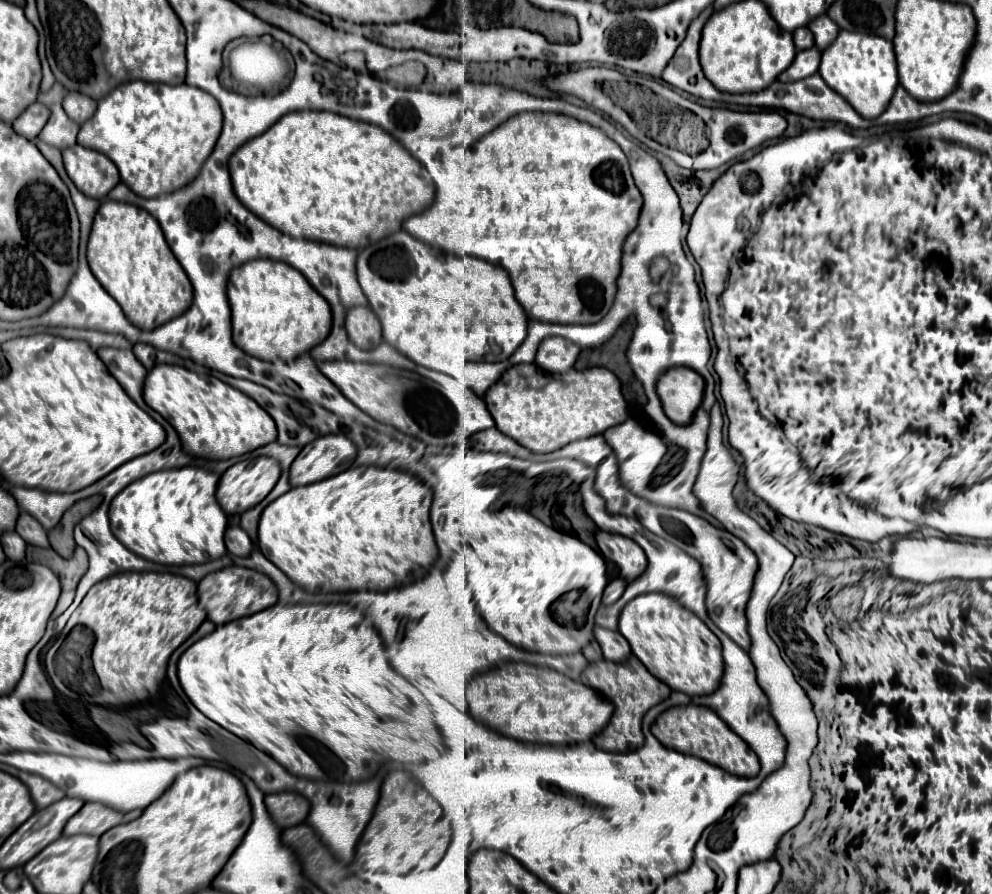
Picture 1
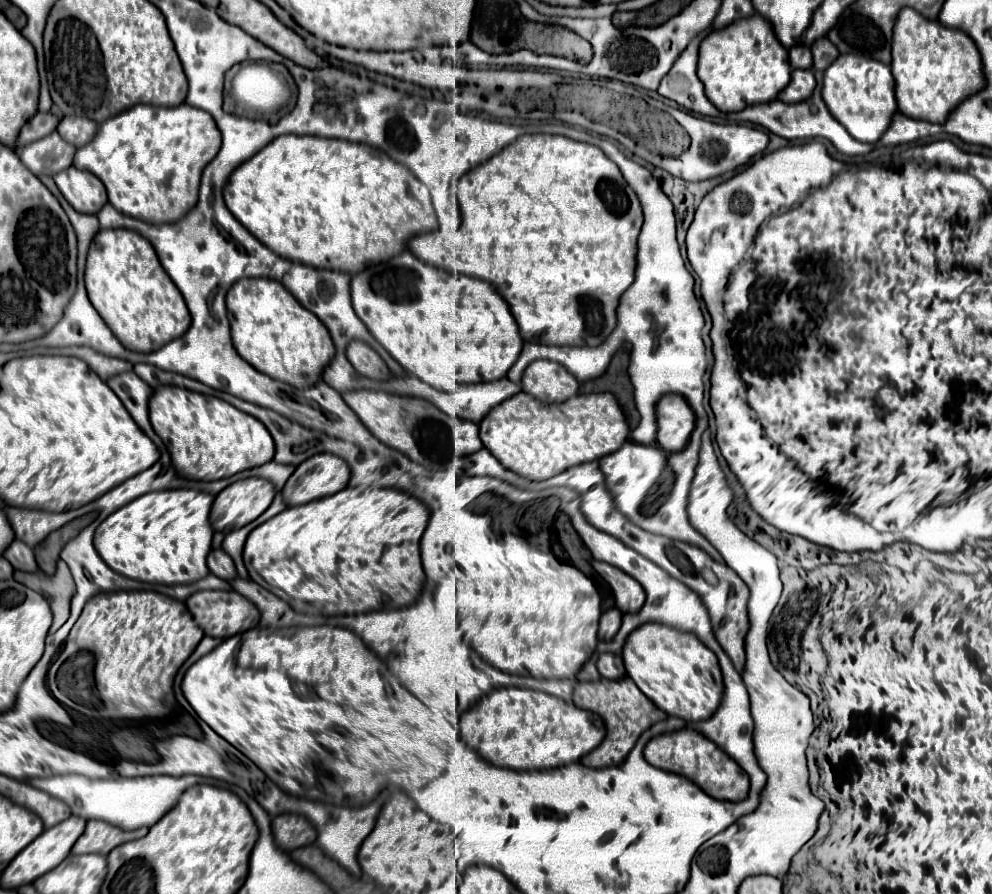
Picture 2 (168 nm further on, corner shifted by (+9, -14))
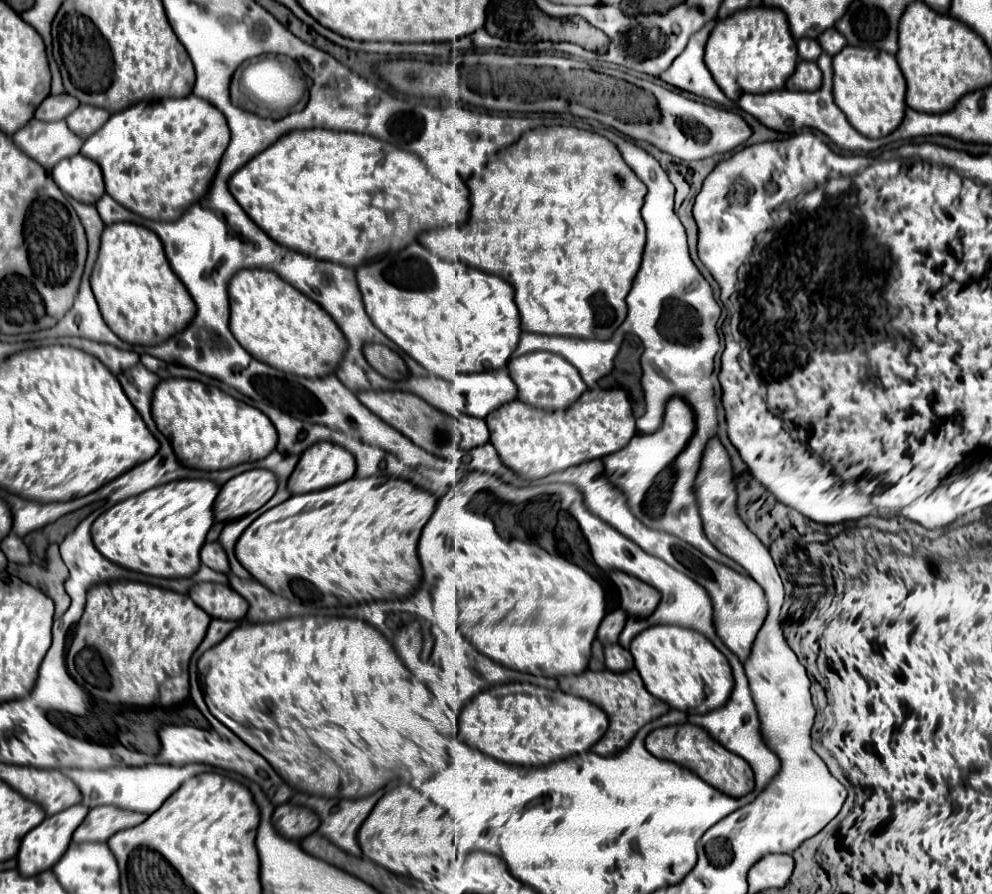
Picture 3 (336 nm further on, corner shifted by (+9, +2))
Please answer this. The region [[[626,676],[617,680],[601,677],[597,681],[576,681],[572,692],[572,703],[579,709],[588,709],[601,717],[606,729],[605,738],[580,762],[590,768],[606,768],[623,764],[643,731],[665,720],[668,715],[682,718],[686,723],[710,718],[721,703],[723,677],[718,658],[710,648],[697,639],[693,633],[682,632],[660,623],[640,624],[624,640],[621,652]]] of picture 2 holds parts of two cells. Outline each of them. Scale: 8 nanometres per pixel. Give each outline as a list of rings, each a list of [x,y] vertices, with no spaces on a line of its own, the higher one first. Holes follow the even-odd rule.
[[[660,623],[640,624],[624,640],[621,652],[626,675],[649,700],[686,723],[710,718],[721,703],[723,677],[718,658],[693,633]]]
[[[629,675],[617,680],[601,677],[597,681],[576,681],[572,692],[572,703],[579,709],[588,709],[601,717],[606,729],[605,738],[590,754],[583,756],[580,762],[590,768],[606,768],[623,764],[631,749],[637,743],[643,731],[652,725],[665,720],[668,714],[657,708],[648,696],[645,696]]]

